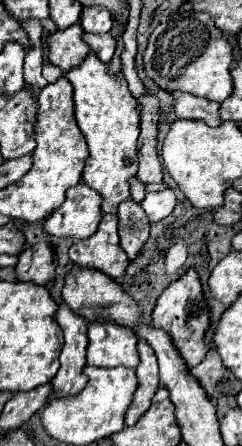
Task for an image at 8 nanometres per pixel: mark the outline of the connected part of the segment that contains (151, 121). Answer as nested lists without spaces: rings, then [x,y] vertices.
[[[151,94],[141,98],[140,134],[138,137],[137,180],[143,184],[159,184],[163,180],[163,168],[157,158],[157,120],[159,120],[159,100]]]

